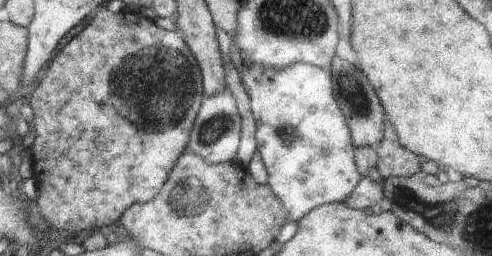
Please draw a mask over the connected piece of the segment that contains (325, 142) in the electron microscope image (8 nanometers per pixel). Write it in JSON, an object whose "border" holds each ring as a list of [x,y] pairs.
{"border":[[[241,63],[238,64],[239,69],[242,71],[242,84],[246,89],[246,94],[248,94],[250,112],[254,117],[254,122],[256,123],[255,139],[257,142],[257,149],[260,150],[260,156],[262,157],[262,164],[265,164],[266,174],[268,174],[268,184],[272,188],[272,192],[277,193],[278,198],[285,205],[286,212],[288,212],[289,222],[297,222],[299,219],[310,212],[312,208],[320,206],[320,204],[332,204],[332,203],[343,203],[350,195],[353,194],[354,188],[357,184],[361,182],[363,178],[362,173],[358,172],[358,167],[356,163],[356,148],[352,142],[352,135],[342,114],[342,110],[338,108],[338,103],[334,100],[334,94],[332,94],[332,84],[330,84],[330,70],[322,70],[322,68],[316,68],[316,66],[310,66],[310,64],[290,64],[286,68],[262,68],[262,66],[256,66],[256,64],[246,64],[246,66],[241,67]]]}

